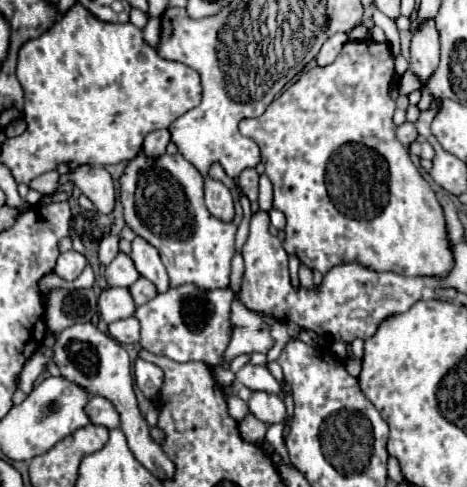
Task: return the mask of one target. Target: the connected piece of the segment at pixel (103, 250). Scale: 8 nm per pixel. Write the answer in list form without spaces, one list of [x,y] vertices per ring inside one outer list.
[[[107,236],[101,240],[101,246],[99,246],[99,262],[101,264],[107,266],[119,254],[119,240],[121,240],[121,236]]]

